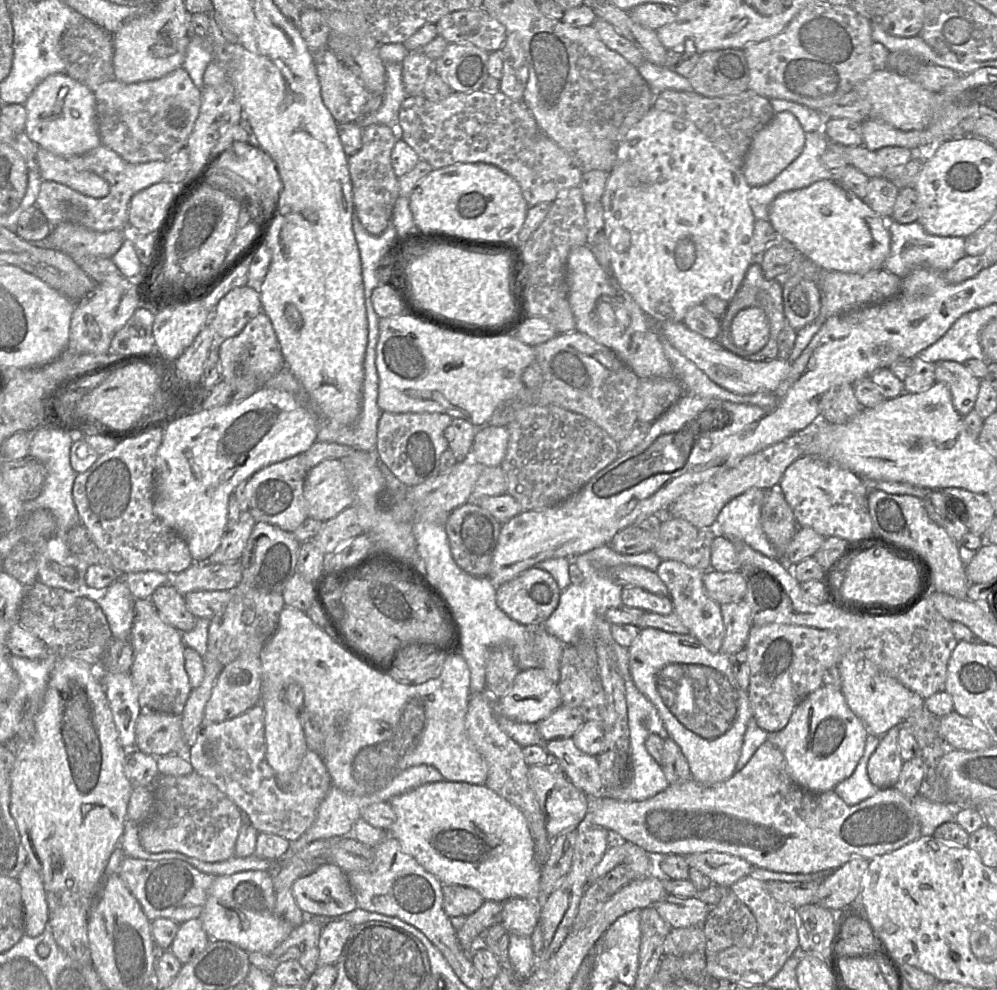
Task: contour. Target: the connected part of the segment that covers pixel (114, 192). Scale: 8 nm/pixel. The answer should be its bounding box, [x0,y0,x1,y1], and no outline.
[36,144,167,232]

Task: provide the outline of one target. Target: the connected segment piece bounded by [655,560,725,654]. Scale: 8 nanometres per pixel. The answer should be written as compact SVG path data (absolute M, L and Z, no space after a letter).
M662 561L655 571L669 590L669 597L673 603L673 612L676 614L691 636L695 637L709 652L720 652L725 636L725 627L721 614L721 606L712 600L704 587L703 576L705 571L691 568L674 561Z

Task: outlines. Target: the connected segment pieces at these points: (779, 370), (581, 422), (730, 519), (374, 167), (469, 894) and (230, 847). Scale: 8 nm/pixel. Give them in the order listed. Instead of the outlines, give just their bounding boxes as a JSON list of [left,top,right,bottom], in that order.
[[659,322,792,395],[500,406,620,511],[715,488,777,559],[348,125,399,236],[442,884,485,917],[138,771,246,862]]

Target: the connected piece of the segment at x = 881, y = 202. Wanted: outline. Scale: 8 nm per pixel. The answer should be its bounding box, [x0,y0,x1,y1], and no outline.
[862,178,899,218]

